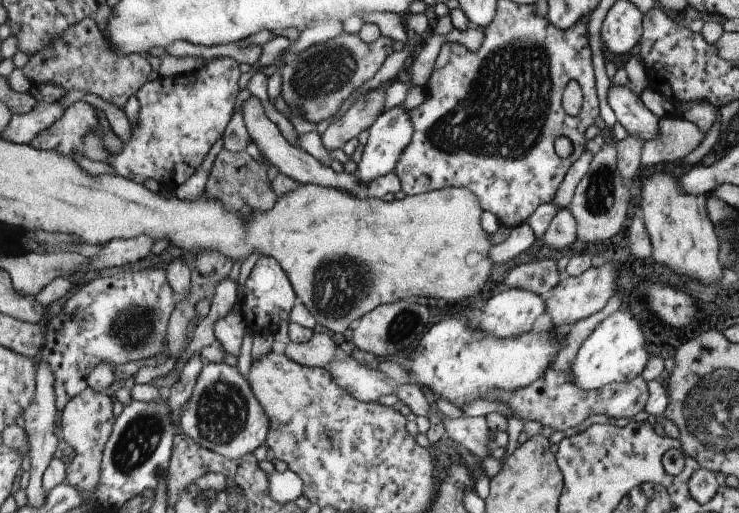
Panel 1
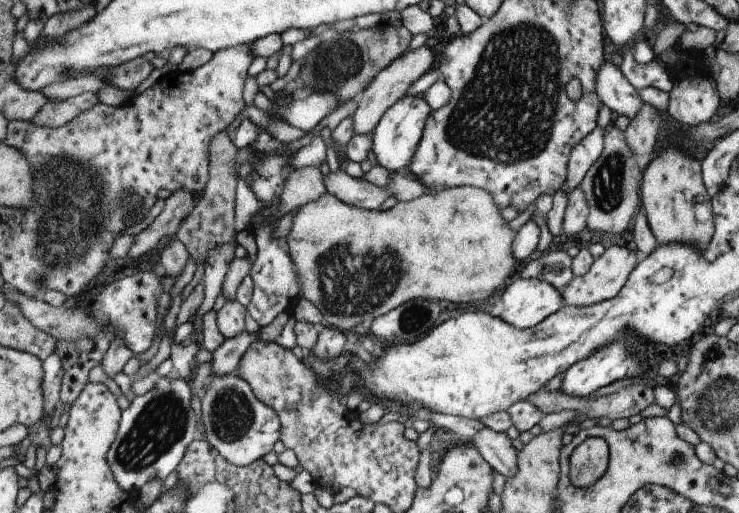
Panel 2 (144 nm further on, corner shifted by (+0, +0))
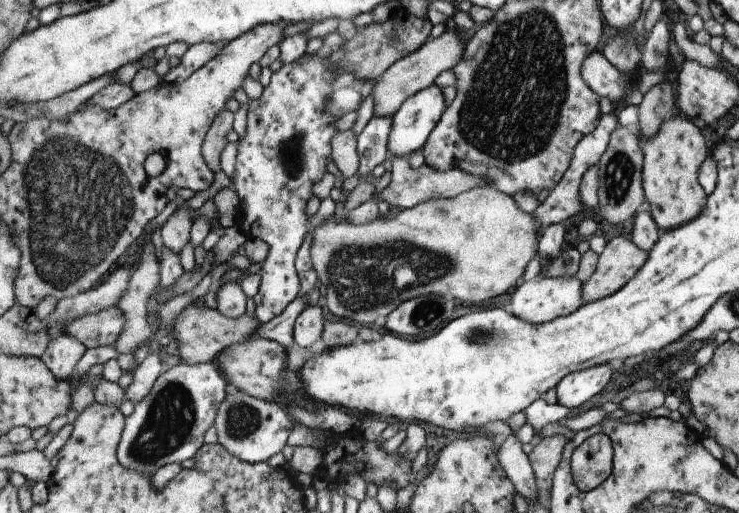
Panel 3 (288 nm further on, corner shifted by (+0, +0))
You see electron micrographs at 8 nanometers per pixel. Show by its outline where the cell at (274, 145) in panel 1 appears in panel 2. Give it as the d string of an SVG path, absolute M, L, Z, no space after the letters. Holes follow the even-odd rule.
M339 168L335 174L329 172L327 190L329 190L329 194L337 196L339 200L353 204L353 206L359 206L363 210L371 210L371 212L381 208L383 202L391 196L395 196L397 204L399 204L399 202L411 202L419 196L429 194L427 186L407 170L393 172L391 184L381 188L381 186L373 186L361 178L359 180L351 178L347 172L343 172Z

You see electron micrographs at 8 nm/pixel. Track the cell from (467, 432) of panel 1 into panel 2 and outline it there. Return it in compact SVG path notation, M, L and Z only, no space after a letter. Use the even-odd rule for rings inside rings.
M483 428L479 434L471 438L469 446L477 448L477 452L485 458L485 462L489 462L495 474L513 478L519 472L517 450L511 446L511 440L505 434Z

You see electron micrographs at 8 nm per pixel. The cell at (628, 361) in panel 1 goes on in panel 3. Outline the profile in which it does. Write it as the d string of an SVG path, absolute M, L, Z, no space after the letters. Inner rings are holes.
M609 364L605 366L597 366L597 368L589 368L589 370L581 370L581 372L573 372L569 376L565 376L557 386L557 404L571 408L581 406L585 400L589 400L591 396L595 396L597 392L601 392L605 388L605 384L611 378L611 368Z

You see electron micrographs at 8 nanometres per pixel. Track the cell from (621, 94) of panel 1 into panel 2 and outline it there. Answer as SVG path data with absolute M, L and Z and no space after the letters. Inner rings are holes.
M603 62L597 68L595 92L601 104L613 112L613 116L627 116L633 120L643 104L639 100L639 88L635 88L623 76L621 68L615 68L611 62Z

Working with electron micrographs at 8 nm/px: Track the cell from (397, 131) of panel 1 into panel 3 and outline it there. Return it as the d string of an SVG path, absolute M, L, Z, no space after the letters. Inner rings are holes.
M435 84L407 98L393 118L393 132L389 140L391 158L409 156L425 146L431 130L445 114L445 100L441 88Z

